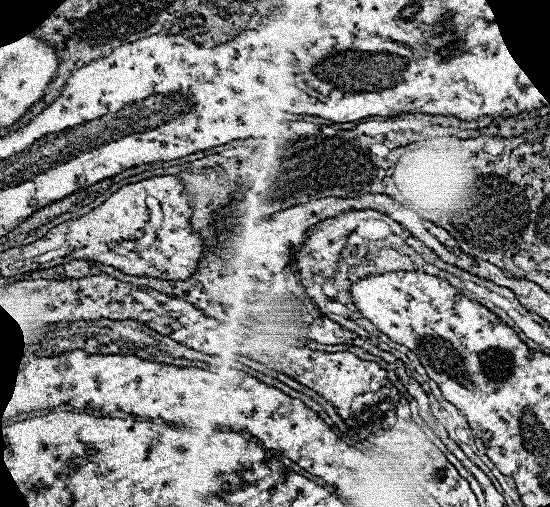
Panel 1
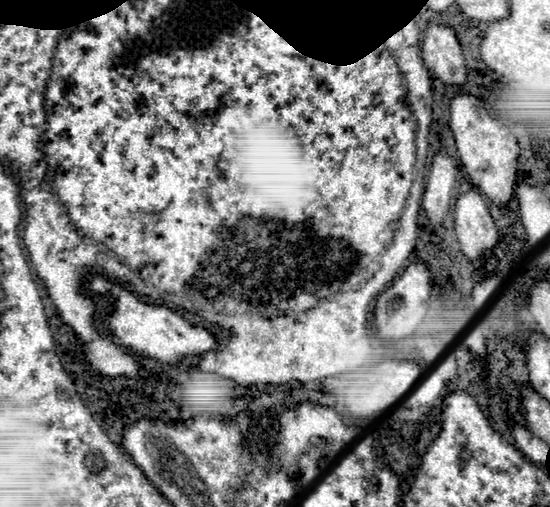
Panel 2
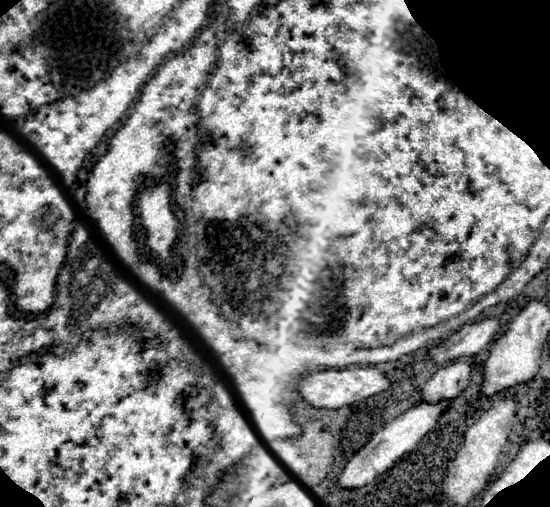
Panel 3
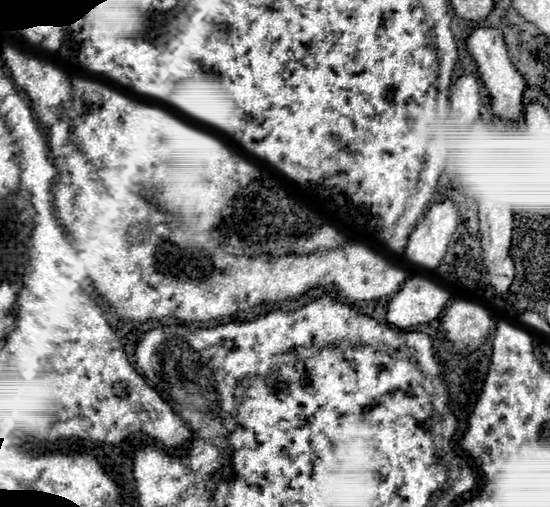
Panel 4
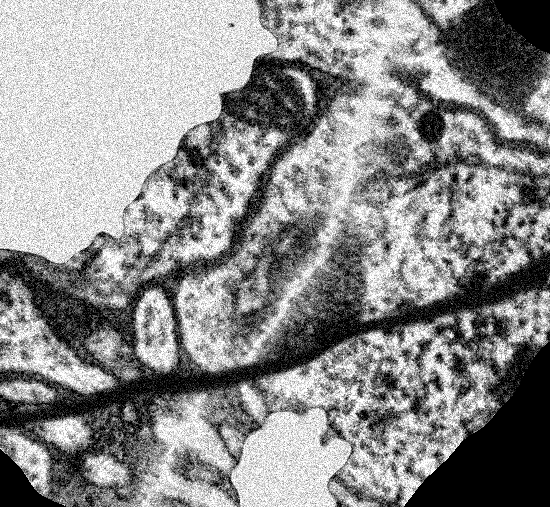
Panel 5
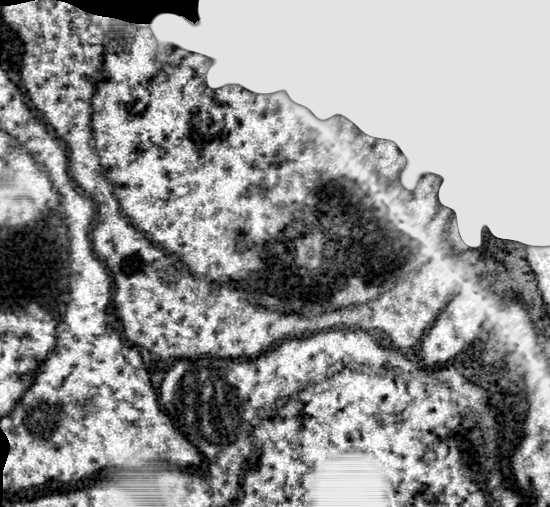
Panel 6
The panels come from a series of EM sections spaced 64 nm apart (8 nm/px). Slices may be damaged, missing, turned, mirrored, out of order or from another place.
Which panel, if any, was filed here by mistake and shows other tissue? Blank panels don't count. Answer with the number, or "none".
1

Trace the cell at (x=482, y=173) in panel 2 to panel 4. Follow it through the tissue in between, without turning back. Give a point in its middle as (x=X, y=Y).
(x=505, y=87)

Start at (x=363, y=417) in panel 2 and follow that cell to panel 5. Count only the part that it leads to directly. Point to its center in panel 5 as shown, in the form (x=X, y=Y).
(x=153, y=321)

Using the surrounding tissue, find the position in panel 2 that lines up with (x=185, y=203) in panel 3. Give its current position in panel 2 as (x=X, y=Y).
(x=153, y=298)

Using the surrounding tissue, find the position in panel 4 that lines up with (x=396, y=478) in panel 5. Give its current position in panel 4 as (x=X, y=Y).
(x=394, y=5)

